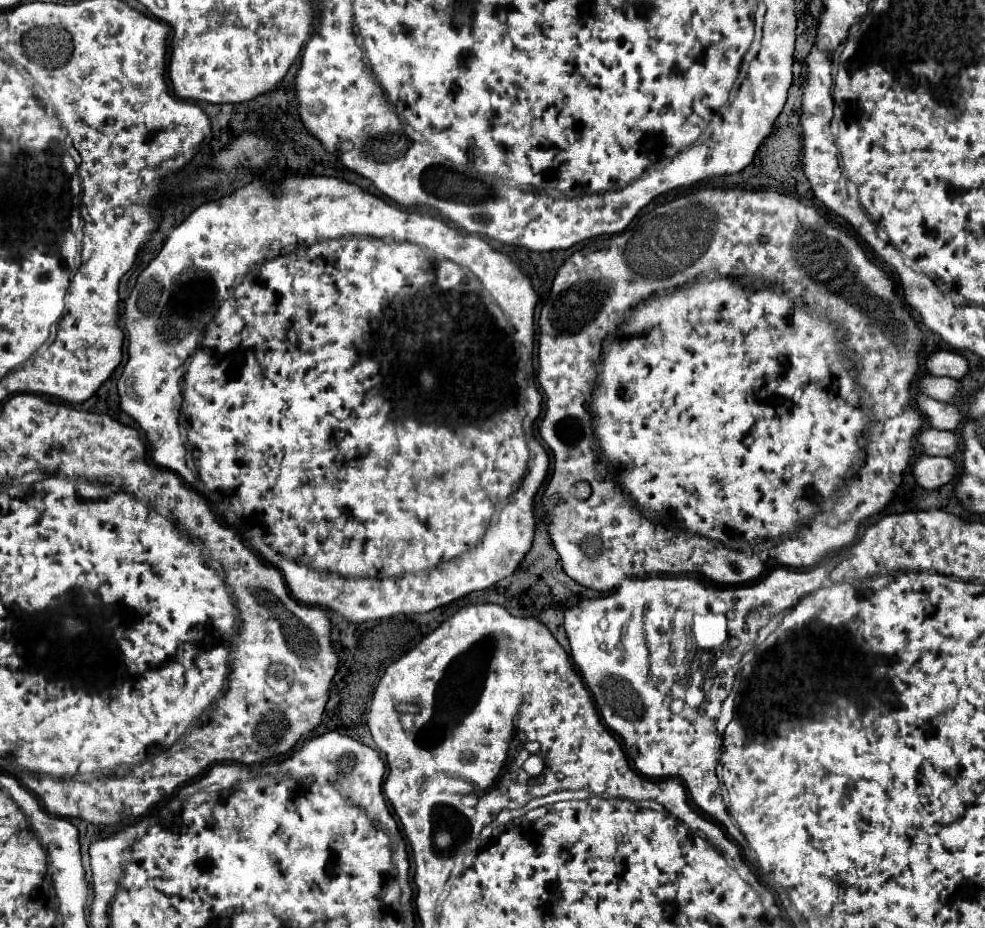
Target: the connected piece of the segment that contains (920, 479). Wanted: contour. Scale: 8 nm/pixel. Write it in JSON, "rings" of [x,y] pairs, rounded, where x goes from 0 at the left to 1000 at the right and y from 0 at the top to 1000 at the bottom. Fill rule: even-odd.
{"rings":[[[933,492],[925,510],[937,527],[951,527],[968,516],[970,499],[963,492]]]}

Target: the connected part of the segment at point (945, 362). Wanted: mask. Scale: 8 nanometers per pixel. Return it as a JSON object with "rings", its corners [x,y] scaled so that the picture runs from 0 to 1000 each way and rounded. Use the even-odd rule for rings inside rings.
{"rings":[[[949,378],[941,385],[939,398],[943,404],[959,404],[965,408],[976,408],[982,402],[982,389],[970,378]]]}

